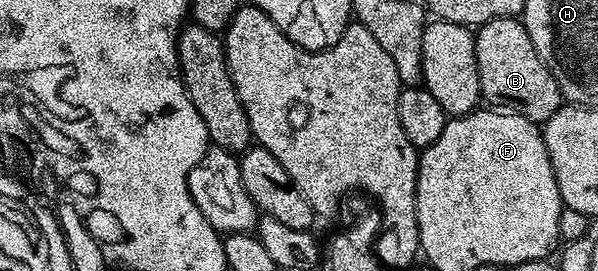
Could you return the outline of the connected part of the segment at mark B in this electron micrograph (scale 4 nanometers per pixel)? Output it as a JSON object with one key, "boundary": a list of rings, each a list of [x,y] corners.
{"boundary":[[[493,18],[477,27],[474,43],[476,44],[476,64],[480,72],[480,88],[482,97],[491,107],[518,114],[535,124],[545,124],[564,104],[562,89],[556,84],[552,72],[540,60],[536,48],[526,31],[526,25],[518,18]]]}

